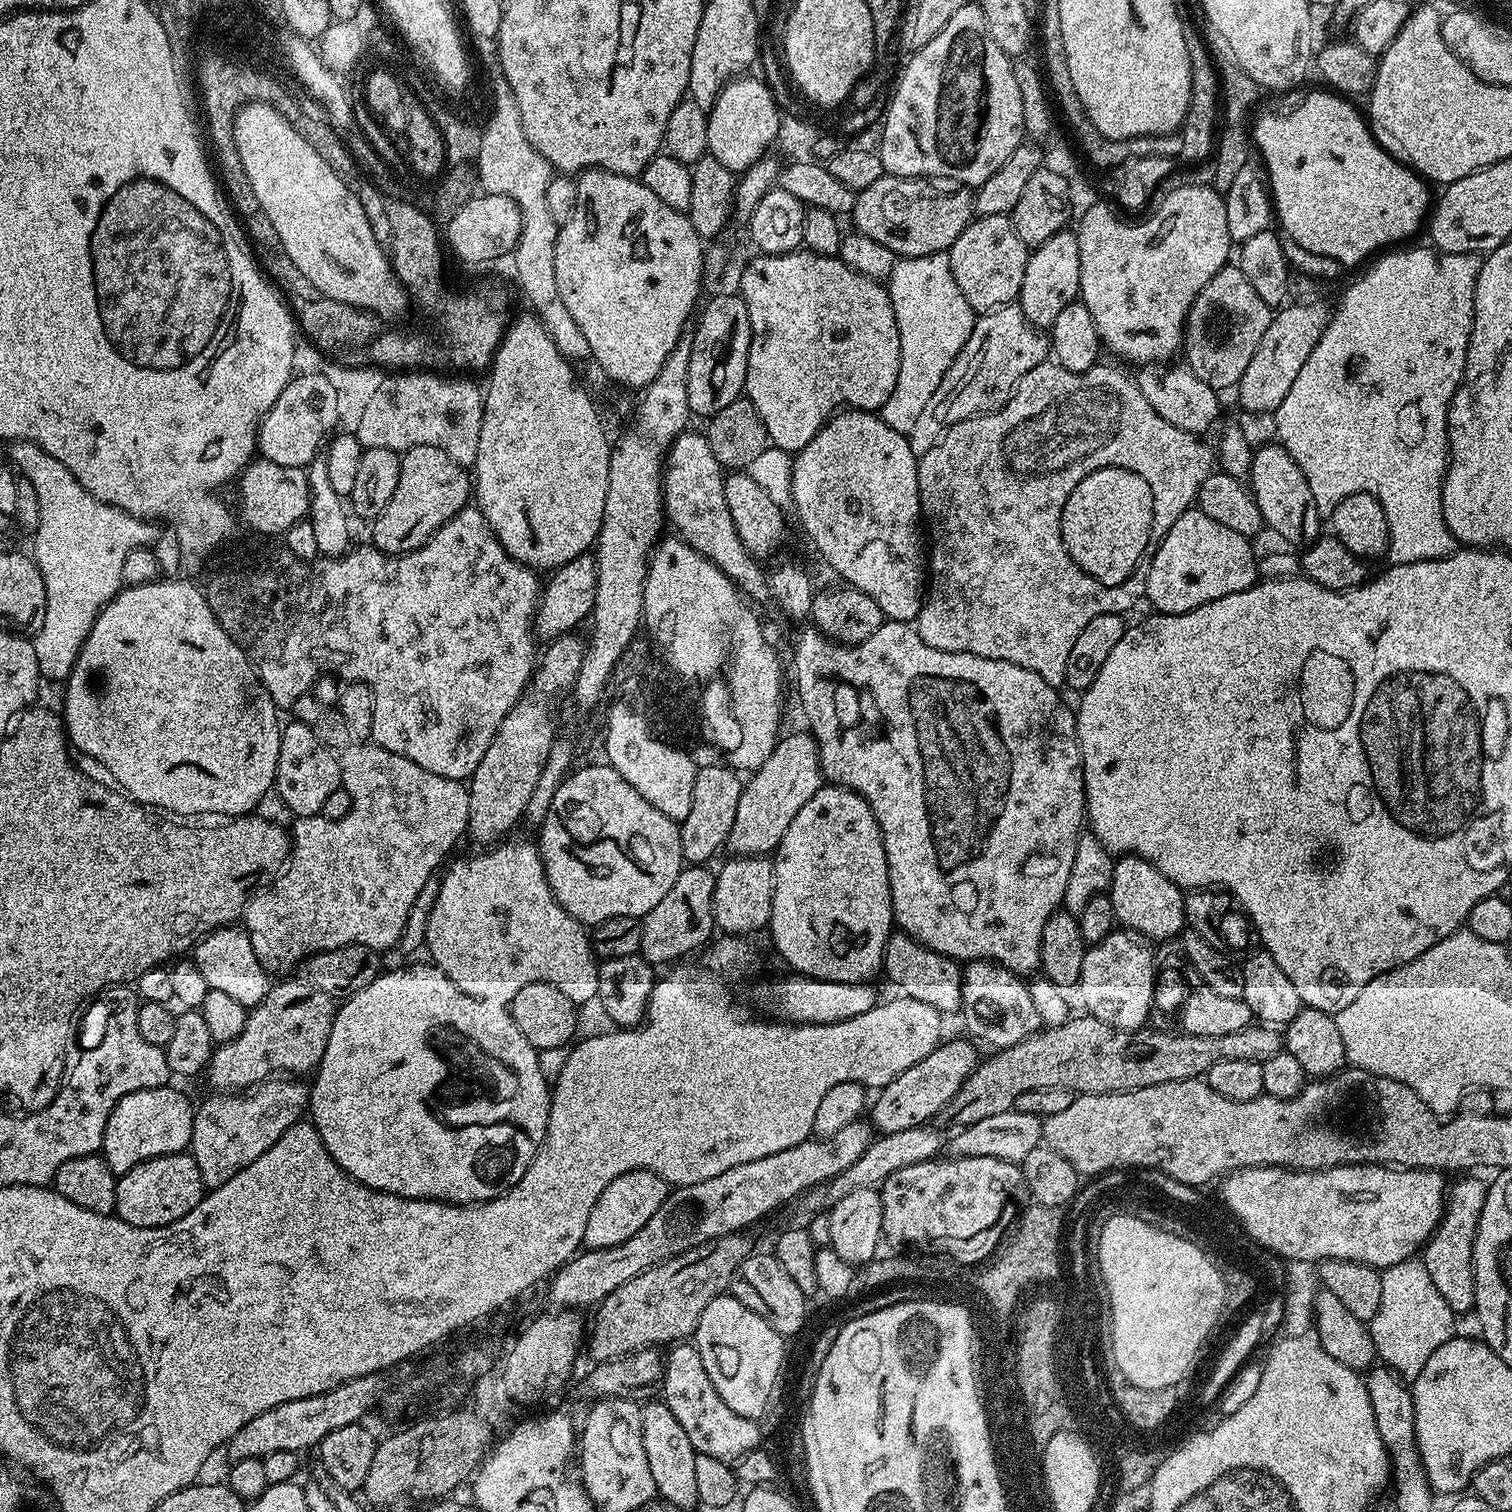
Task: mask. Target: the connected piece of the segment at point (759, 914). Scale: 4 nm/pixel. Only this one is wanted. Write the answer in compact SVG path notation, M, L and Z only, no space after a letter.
M741 856L728 858L721 866L720 872L715 873L716 885L714 886L714 900L712 913L716 928L721 933L730 936L745 937L746 932L760 932L768 928L768 920L772 917L772 899L774 898L774 874L772 873L773 861L763 856Z

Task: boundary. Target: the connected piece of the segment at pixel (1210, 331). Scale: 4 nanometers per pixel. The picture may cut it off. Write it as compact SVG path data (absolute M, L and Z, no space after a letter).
M1239 266L1218 270L1218 274L1202 286L1186 317L1182 345L1186 367L1202 378L1206 386L1217 390L1235 389L1242 374L1246 374L1246 366L1250 366L1250 358L1254 358L1254 350L1258 350L1258 342L1262 342L1262 334L1266 334L1266 326L1270 326L1273 315L1273 309L1258 298Z

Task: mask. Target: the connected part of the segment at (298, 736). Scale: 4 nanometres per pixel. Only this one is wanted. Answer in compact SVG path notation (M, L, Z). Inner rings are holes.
M299 722L285 723L280 734L280 753L278 754L278 766L276 767L275 795L280 795L280 800L293 813L293 817L318 816L326 798L334 794L334 790L341 787L340 764L336 761L331 748L324 747L320 739L312 732L311 726Z

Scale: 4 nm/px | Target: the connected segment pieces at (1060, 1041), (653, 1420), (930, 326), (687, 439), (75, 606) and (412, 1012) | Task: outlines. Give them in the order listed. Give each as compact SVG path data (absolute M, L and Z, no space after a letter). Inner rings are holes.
M1087 1014L1073 1015L1062 1026L1045 1027L1014 1046L993 1051L991 1053L993 1056L988 1056L985 1060L983 1057L973 1072L968 1075L966 1082L962 1082L958 1094L954 1094L954 1098L950 1098L948 1105L940 1111L939 1123L941 1125L953 1124L953 1129L959 1130L982 1122L982 1118L991 1118L993 1114L1011 1112L1018 1094L1026 1094L1026 1090L1065 1088L1073 1094L1129 1092L1135 1088L1158 1086L1171 1080L1195 1080L1203 1077L1210 1070L1210 1066L1223 1060L1265 1064L1285 1047L1279 1027L1259 1022L1253 1022L1234 1034L1222 1034L1221 1036L1190 1036L1187 1034L1171 1036L1168 1032L1148 1031L1127 1032Z
M662 1402L645 1403L640 1413L642 1446L646 1450L646 1462L650 1462L650 1474L654 1478L657 1497L665 1505L673 1504L676 1508L697 1507L700 1504L694 1475L694 1458L697 1453L694 1446L690 1446L690 1438L686 1438L686 1430L682 1430L678 1418L674 1418L674 1414L670 1414L670 1410Z
M947 252L897 259L886 287L900 331L900 365L898 382L894 382L894 390L878 409L878 415L894 430L906 434L914 430L914 421L922 414L926 402L930 402L930 394L938 390L946 370L950 370L954 358L966 346L978 316L970 302L962 298L962 290L958 290L958 282L950 274Z
M685 430L676 437L666 453L664 474L664 507L667 519L677 528L679 539L686 541L696 552L713 564L736 583L749 601L768 600L768 572L761 561L752 556L734 530L734 518L730 518L730 506L726 506L724 477L719 462L708 445L707 435L700 436L693 430Z
M18 440L9 448L12 449L9 450L7 459L14 465L15 471L22 474L23 479L28 480L38 493L40 517L34 533L36 541L33 542L30 552L46 586L46 606L39 621L40 629L37 630L36 636L31 637L31 641L34 654L40 663L41 677L53 682L62 682L72 673L74 662L94 622L100 617L100 611L121 591L122 562L126 562L126 554L130 554L130 550L135 548L155 545L157 525L150 520L139 520L129 512L123 512L120 508L94 498L94 494L87 492L82 482L78 482L78 478L74 478L74 474L66 470L61 460L46 454L46 450L39 448L33 440Z
M428 962L414 965L413 968L406 969L404 974L398 968L394 969L393 972L388 972L388 970L381 971L380 975L374 978L374 982L370 982L370 986L366 986L352 996L347 997L337 1007L336 1017L332 1020L330 1038L326 1042L326 1050L320 1059L319 1068L315 1069L314 1072L316 1081L311 1081L310 1084L310 1122L318 1130L326 1150L332 1155L334 1162L338 1162L340 1169L347 1176L353 1176L357 1182L364 1184L368 1188L373 1188L379 1192L389 1192L402 1198L414 1198L415 1200L442 1200L446 1204L484 1204L486 1201L498 1198L504 1192L510 1191L520 1181L522 1174L526 1174L536 1149L544 1141L544 1135L546 1134L548 1109L550 1107L550 1084L549 1081L545 1080L540 1069L540 1058L537 1049L533 1048L530 1042L526 1042L526 1038L522 1038L522 1030L518 1030L518 1026L514 1022L509 1000L494 1002L494 998L490 998L488 1004L485 1004L483 1007L472 1007L466 1002L466 998L451 992L445 985L432 984L432 972L434 973L433 965Z

